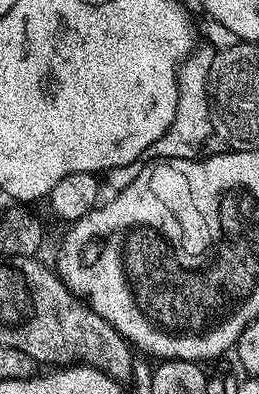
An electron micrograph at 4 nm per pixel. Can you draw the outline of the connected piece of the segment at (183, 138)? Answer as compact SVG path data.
M203 44L192 47L187 56L181 61L179 77L179 93L177 94L176 110L173 114L173 122L161 138L151 141L147 147L146 155L151 160L193 160L203 151L203 143L212 134L211 115L207 105L207 79L209 78L209 66L213 66L213 58L216 49Z

